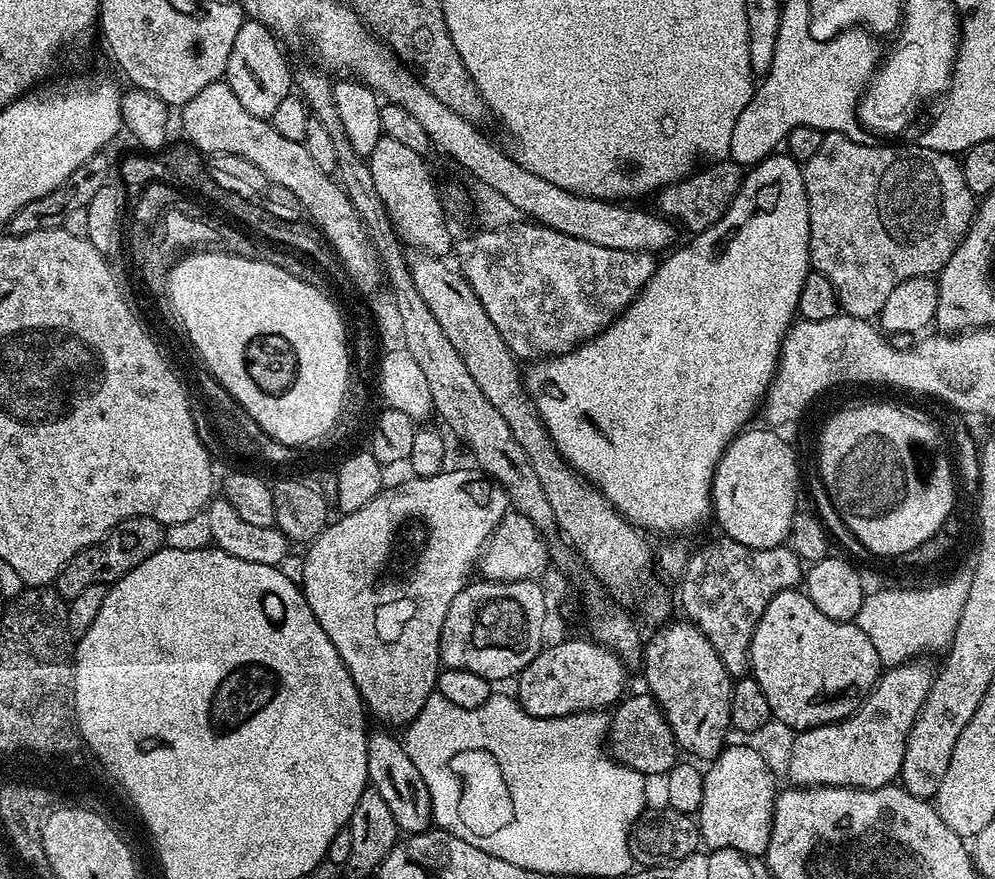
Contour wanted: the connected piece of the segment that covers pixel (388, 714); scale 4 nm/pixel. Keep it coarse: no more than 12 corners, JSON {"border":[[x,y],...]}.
{"border":[[493,479],[385,486],[302,591],[365,709],[436,692],[450,602],[510,511]]}

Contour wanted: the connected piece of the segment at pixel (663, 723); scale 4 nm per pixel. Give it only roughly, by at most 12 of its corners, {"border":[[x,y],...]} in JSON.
{"border":[[625,695],[610,716],[613,760],[645,778],[678,762],[658,701]]}

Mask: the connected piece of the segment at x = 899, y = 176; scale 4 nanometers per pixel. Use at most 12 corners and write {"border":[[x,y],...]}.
{"border":[[826,132],[811,267],[847,315],[942,271],[978,204],[955,155]]}

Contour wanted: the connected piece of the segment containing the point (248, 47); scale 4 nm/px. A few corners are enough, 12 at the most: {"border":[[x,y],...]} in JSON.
{"border":[[255,18],[230,46],[223,79],[258,118],[294,88],[281,41]]}

